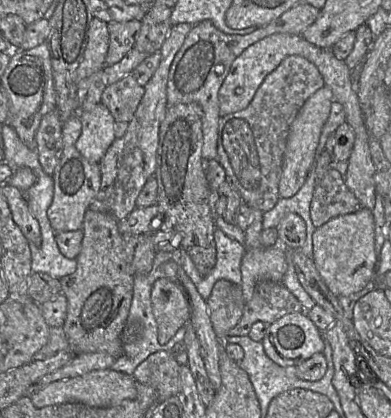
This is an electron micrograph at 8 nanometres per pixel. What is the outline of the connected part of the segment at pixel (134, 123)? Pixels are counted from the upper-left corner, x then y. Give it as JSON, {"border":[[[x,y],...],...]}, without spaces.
{"border":[[[189,23],[173,25],[162,47],[161,61],[152,78],[145,85],[144,95],[129,122],[126,133],[116,138],[99,163],[101,186],[91,207],[108,213],[117,220],[127,217],[136,205],[136,200],[147,180],[155,174],[160,124],[168,108],[167,83],[172,62],[192,29]]]}

